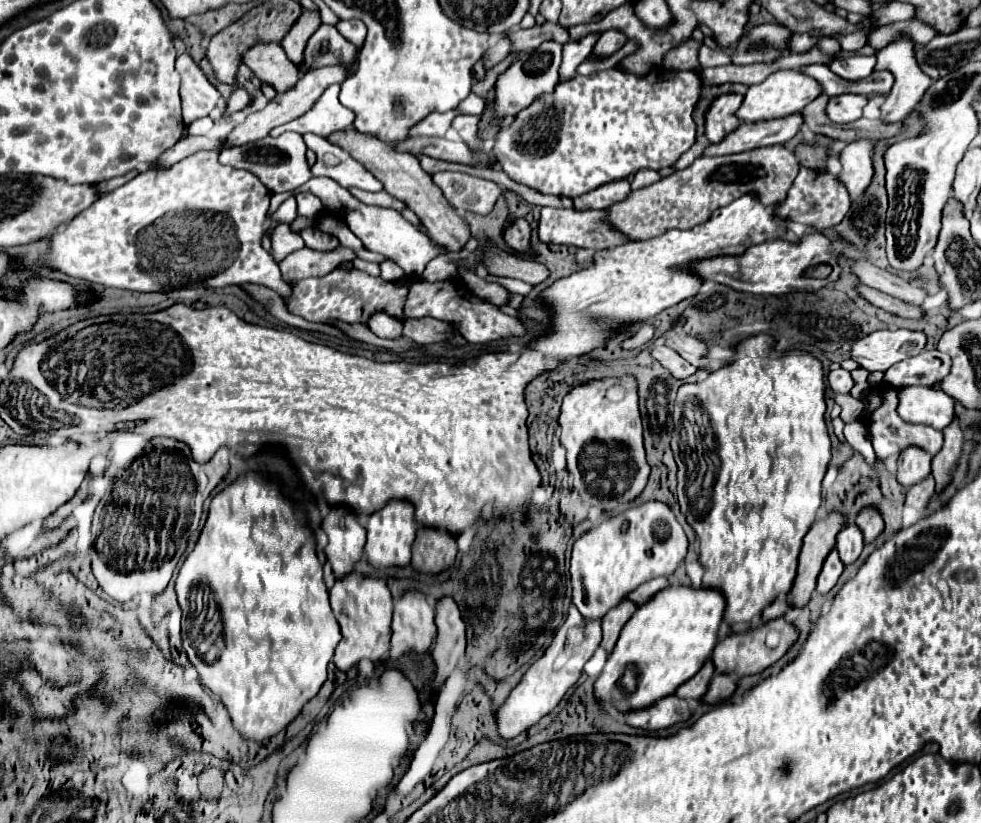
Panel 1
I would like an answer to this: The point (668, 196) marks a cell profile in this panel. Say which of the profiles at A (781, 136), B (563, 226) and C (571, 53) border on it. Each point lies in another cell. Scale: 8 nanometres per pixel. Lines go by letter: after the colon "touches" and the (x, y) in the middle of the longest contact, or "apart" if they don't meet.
A: touches (742, 151)
B: touches (613, 226)
C: apart

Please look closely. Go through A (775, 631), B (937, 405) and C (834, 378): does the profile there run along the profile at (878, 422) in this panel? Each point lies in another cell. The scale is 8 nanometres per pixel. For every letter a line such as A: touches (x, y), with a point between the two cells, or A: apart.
A: apart
B: touches (911, 422)
C: apart

